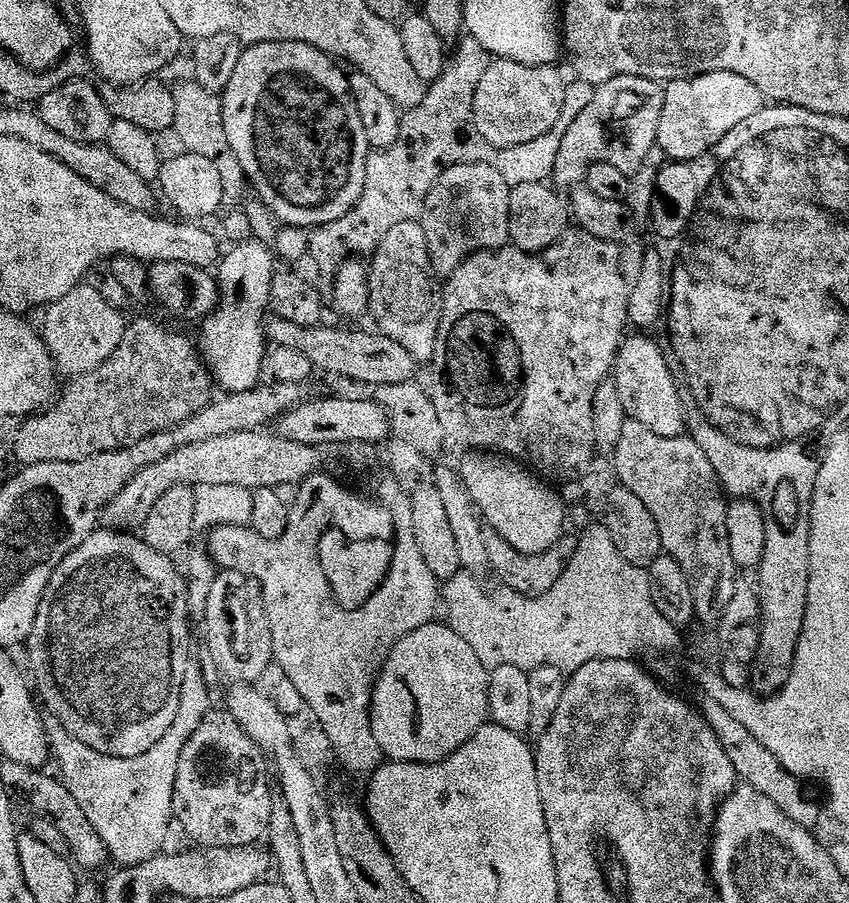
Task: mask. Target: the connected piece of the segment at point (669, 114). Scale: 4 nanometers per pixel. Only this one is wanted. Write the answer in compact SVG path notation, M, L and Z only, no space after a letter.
M706 74L692 80L674 80L663 89L664 105L656 127L656 144L672 162L696 162L707 157L715 144L720 144L734 126L746 122L762 107L756 89L736 74Z

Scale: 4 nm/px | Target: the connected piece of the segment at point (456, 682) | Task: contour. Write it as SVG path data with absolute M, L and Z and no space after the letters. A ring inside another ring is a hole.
M447 623L427 624L398 641L372 690L372 734L385 757L402 764L437 764L458 751L489 719L489 673Z

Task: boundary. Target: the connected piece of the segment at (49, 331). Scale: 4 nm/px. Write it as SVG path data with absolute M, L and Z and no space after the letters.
M82 286L82 296L86 296L86 304L84 304L84 300L80 300L80 304L76 304L76 306L53 306L50 304L43 313L43 315L45 314L44 328L42 327L44 345L52 355L53 365L60 370L67 366L66 376L70 378L81 376L102 366L102 362L106 362L110 358L110 354L114 354L114 350L118 350L126 327L126 320L120 317L119 310L107 300L108 296L105 293L99 292L98 289Z

